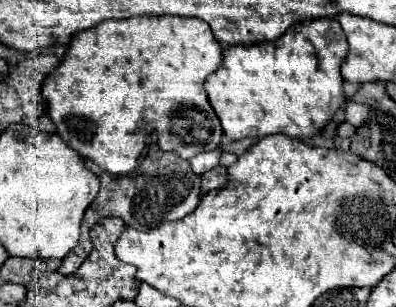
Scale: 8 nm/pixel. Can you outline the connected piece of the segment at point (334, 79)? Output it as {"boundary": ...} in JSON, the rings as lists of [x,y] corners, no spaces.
{"boundary":[[[325,17],[325,19],[309,19],[309,21],[299,21],[295,23],[293,27],[289,27],[285,31],[285,35],[281,35],[277,41],[259,41],[259,43],[251,43],[251,45],[229,45],[225,51],[223,51],[223,61],[221,61],[221,67],[217,71],[213,71],[203,87],[207,91],[207,97],[209,97],[209,103],[211,107],[215,109],[219,121],[221,121],[221,127],[223,127],[223,133],[235,141],[235,139],[243,139],[243,137],[265,137],[265,135],[275,135],[275,133],[281,133],[281,135],[289,135],[289,137],[311,137],[315,135],[321,127],[325,127],[329,121],[331,121],[331,115],[339,109],[339,105],[343,103],[345,95],[343,95],[343,77],[339,73],[339,67],[341,67],[341,61],[345,59],[345,53],[347,53],[347,39],[345,39],[345,33],[339,25],[339,21],[335,17]]]}

